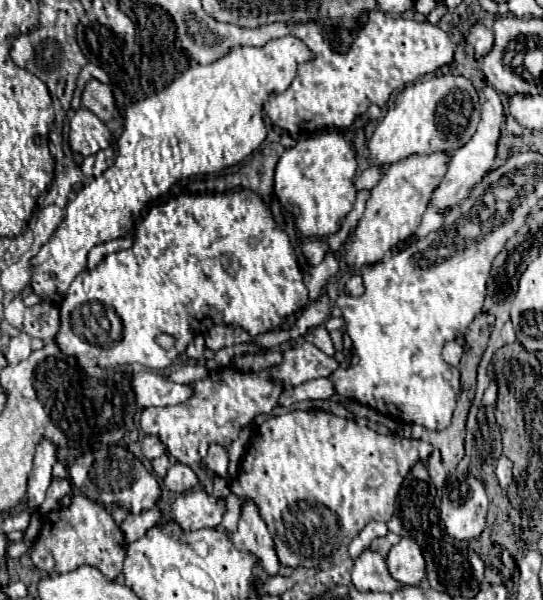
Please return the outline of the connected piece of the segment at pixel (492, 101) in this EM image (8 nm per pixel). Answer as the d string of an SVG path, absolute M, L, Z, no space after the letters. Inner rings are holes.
M486 87L482 93L484 93L484 105L482 105L482 121L478 123L478 131L474 133L474 137L464 147L456 149L450 155L448 171L446 171L442 183L430 195L428 209L426 209L426 213L422 217L422 223L420 223L418 231L416 231L418 237L426 237L430 231L438 231L442 227L446 209L450 209L452 205L456 205L462 199L466 199L470 195L472 187L478 181L482 181L482 177L490 171L490 167L494 163L494 157L496 157L496 141L498 141L498 135L500 135L500 129L502 129L502 123L504 123L504 111L502 111L502 103L500 103L498 93L492 87Z

